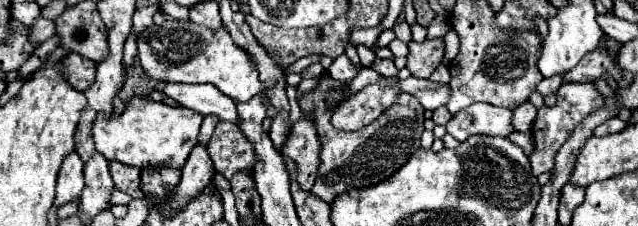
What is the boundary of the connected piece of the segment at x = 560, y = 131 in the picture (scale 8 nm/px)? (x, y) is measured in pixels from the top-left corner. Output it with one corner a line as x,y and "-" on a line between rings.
568,83
562,85
556,93
558,101
554,107
542,107
538,109
538,117
532,123
532,139
534,139
534,151
530,153
530,165
532,165
532,173
538,177
544,171
552,171
554,169
554,159
556,153
560,151
560,147
570,139
572,131
594,111
604,107
604,97
602,93
594,87
594,83

